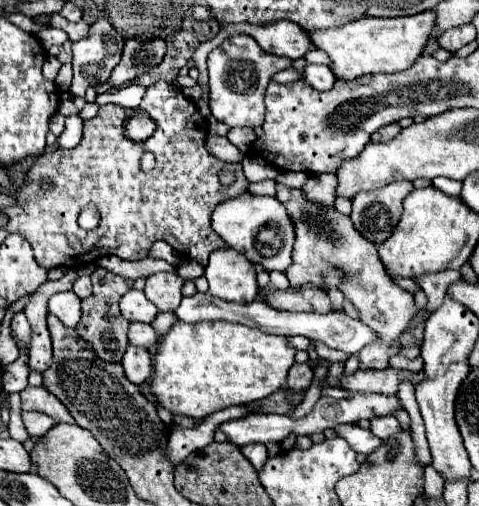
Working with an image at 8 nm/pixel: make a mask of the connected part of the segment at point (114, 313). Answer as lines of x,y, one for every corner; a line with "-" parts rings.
98,267
92,273
92,285
94,285
94,293
82,301
82,319
76,327
76,331
80,337
84,337
84,341
88,341
94,347
94,351
100,359
120,363
124,349
128,347
128,325
130,325
130,321
122,317
118,303
120,303
122,295
126,291
130,291
132,287
130,287
130,283
126,283
126,279
114,275
112,271
106,271
102,267

